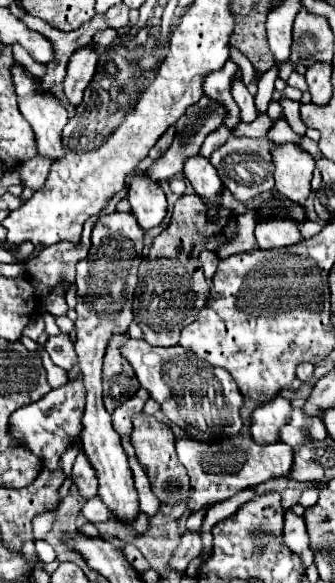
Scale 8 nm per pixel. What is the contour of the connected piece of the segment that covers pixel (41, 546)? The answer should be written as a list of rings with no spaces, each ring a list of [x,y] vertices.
[[[44,540],[35,541],[35,556],[38,556],[37,559],[44,563],[50,563],[57,558],[53,547]]]

